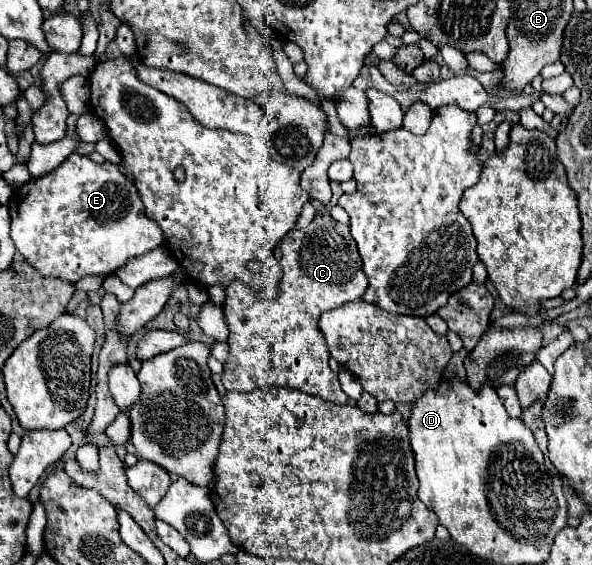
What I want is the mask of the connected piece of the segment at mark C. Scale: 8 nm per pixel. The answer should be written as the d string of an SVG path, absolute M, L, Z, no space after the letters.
M317 215L307 227L293 229L287 237L275 247L275 255L283 267L281 279L281 295L275 301L259 301L247 285L241 281L233 281L225 291L227 299L223 303L225 321L229 327L229 359L223 365L223 387L227 391L253 391L257 387L291 387L309 395L319 395L325 401L345 405L347 395L343 393L337 373L329 369L329 351L325 339L317 327L319 315L323 311L341 307L353 299L363 297L367 289L367 275L361 267L361 257L357 251L357 243L349 233L347 225L331 221L331 215Z

